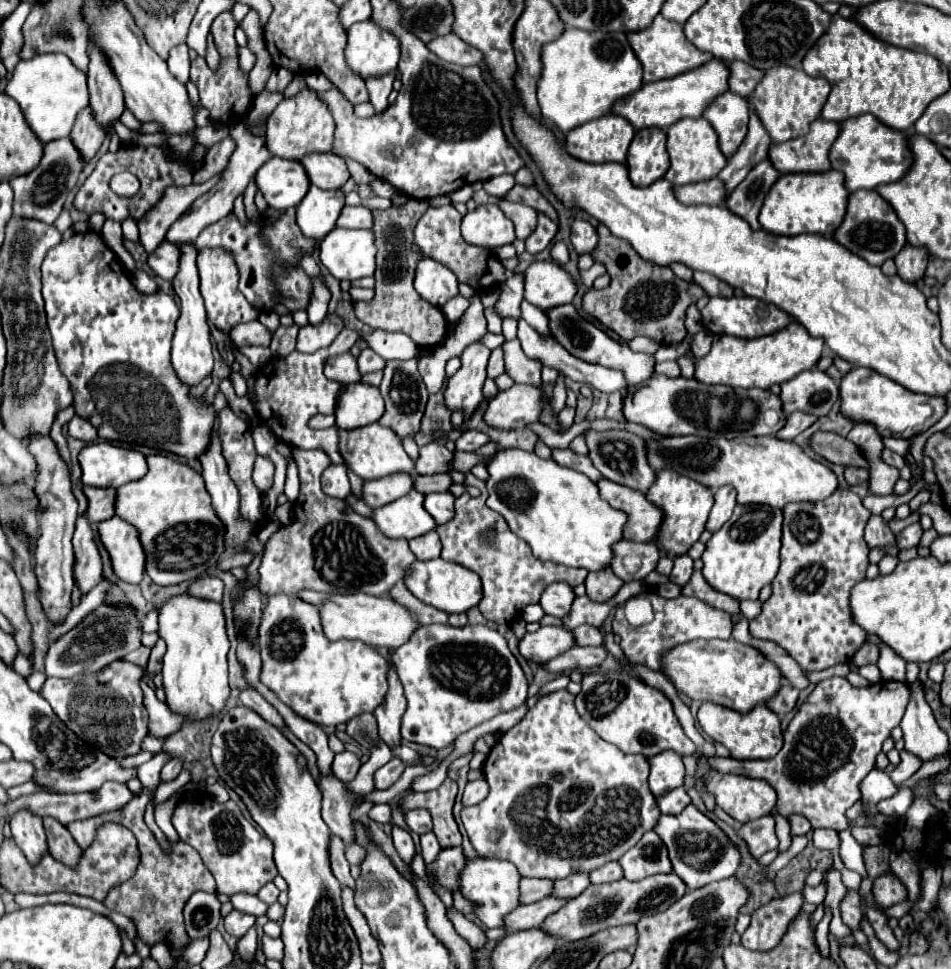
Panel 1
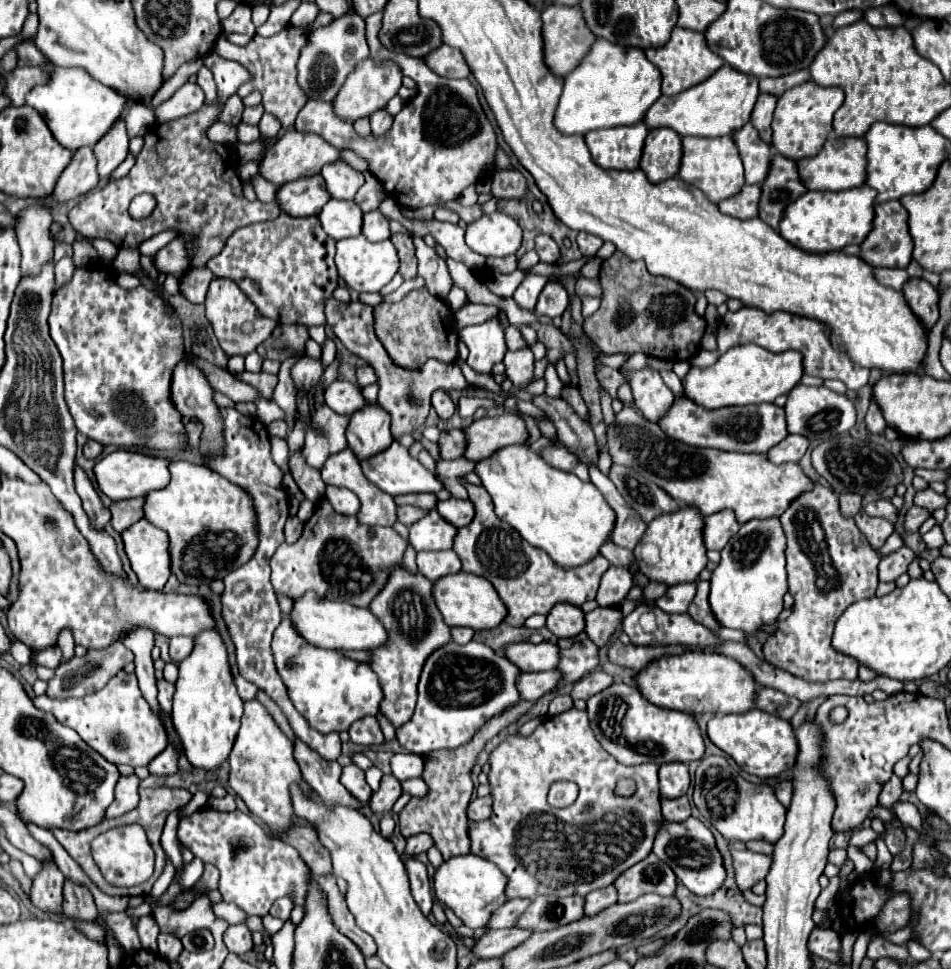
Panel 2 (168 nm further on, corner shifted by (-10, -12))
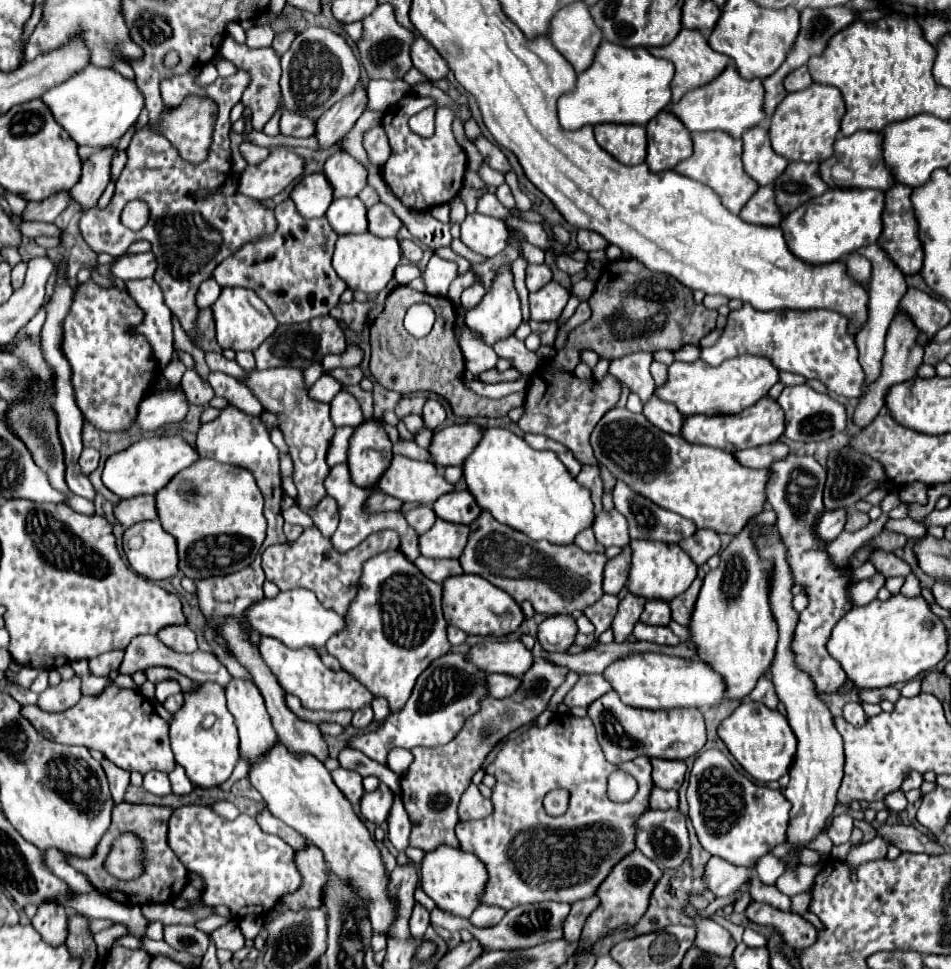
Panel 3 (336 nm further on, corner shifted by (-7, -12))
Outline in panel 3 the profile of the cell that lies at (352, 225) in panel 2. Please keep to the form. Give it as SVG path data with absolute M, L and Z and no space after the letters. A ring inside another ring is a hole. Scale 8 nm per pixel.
M343 198L343 200L333 200L325 216L331 228L341 236L341 234L365 232L367 230L365 212L367 210L359 198Z

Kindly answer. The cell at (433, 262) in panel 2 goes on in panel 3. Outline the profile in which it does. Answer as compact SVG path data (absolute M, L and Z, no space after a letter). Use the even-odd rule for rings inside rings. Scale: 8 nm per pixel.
M403 240L403 242L399 242L399 244L401 244L403 256L405 256L409 262L417 264L417 262L423 258L423 250L421 250L417 244L413 244L411 240Z

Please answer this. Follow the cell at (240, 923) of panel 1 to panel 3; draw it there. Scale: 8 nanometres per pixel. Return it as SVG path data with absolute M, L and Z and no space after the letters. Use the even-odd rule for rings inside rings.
M233 922L213 930L211 940L215 942L217 948L223 948L223 950L229 950L229 952L237 952L237 950L241 950L245 946L245 936L241 934L239 926L233 924Z

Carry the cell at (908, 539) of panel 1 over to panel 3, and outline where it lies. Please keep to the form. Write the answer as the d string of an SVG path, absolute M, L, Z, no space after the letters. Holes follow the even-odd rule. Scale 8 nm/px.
M877 572L871 578L859 580L855 584L855 588L851 588L851 602L853 602L853 606L863 606L863 604L871 602L877 596L877 592L879 592L879 588L883 584L885 584L885 576L881 572Z

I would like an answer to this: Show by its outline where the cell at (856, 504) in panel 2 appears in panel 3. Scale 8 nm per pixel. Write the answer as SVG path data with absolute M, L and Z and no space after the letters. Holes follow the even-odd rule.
M829 510L821 516L819 524L817 524L817 536L825 542L831 542L835 540L841 532L843 532L843 526L845 526L845 514L847 510Z

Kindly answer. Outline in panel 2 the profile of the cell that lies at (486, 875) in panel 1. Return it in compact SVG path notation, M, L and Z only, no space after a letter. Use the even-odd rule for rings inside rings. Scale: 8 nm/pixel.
M474 854L454 856L450 860L444 860L436 868L432 880L434 880L432 888L436 898L444 906L448 906L472 930L486 930L490 914L508 900L504 892L506 876L498 870L496 864L490 864L488 860L482 860L480 856L474 856Z

